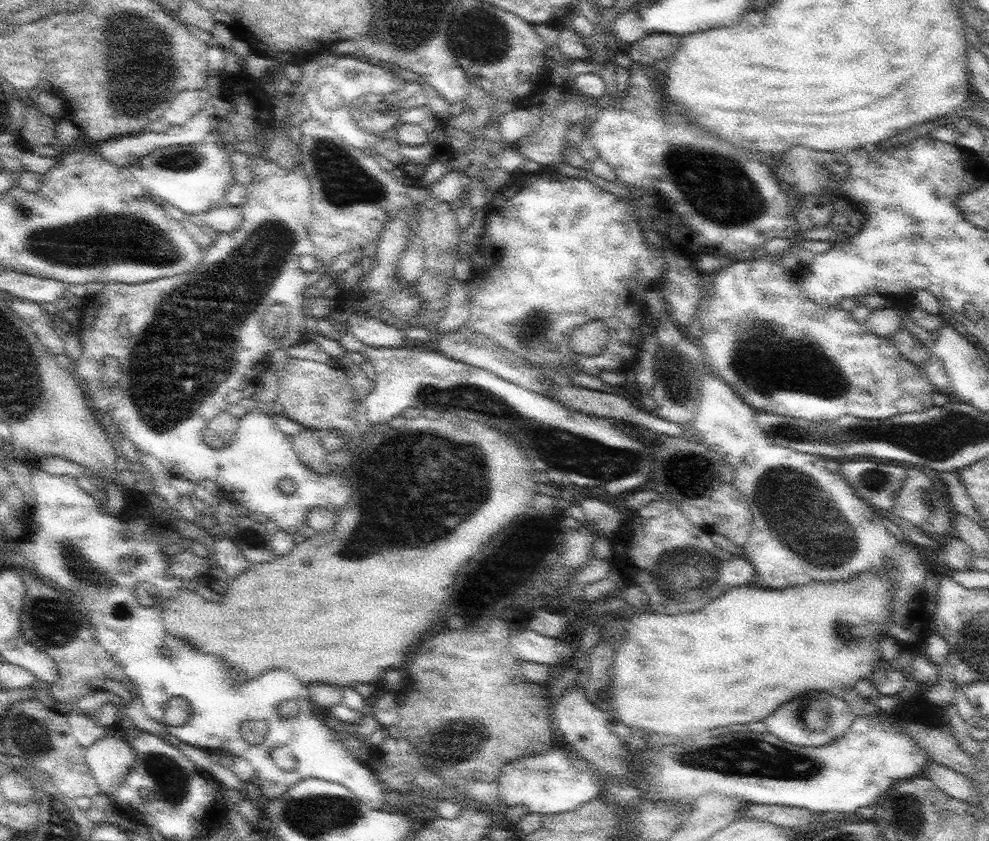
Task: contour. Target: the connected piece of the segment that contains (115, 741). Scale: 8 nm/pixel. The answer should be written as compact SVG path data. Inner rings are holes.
M114 727L114 731L96 739L85 755L101 792L112 797L113 792L125 781L137 752L124 738L122 729Z

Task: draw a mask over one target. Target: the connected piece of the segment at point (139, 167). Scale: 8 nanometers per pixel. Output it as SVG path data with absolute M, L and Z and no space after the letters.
M203 140L201 143L193 145L171 145L158 148L148 156L140 157L129 165L130 173L139 180L148 192L151 190L155 198L164 198L166 202L182 208L188 214L204 215L212 207L225 202L228 189L235 183L234 170L232 170L230 155L226 154L221 142L208 142Z

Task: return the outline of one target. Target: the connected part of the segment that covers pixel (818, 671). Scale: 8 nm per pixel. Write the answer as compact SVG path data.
M864 572L860 576L852 576L848 580L840 582L812 582L806 586L792 586L784 590L772 590L768 588L756 588L748 586L738 586L732 590L728 589L726 594L710 602L702 610L692 612L692 614L676 614L676 616L666 616L666 614L656 614L642 611L635 608L626 613L626 638L618 646L616 656L609 654L610 662L614 664L614 676L612 676L612 688L614 688L614 704L612 708L618 712L620 720L624 724L632 726L633 729L646 729L650 734L657 737L662 735L680 736L680 738L697 738L707 735L712 729L720 726L749 725L750 722L764 721L776 710L779 710L785 703L801 694L814 692L815 690L846 690L850 686L855 686L857 682L870 675L880 666L881 654L878 647L884 637L888 637L888 624L890 615L894 607L894 590L890 584L888 574L876 574L876 572Z

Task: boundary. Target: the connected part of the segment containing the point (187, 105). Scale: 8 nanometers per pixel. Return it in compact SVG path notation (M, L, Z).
M205 88L180 92L176 98L172 99L164 118L170 122L171 126L183 126L201 112L211 98Z

